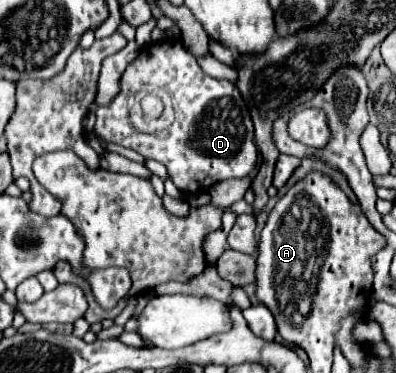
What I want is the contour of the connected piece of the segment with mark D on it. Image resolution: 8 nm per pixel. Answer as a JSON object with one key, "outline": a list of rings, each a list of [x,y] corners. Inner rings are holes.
{"outline":[[[160,41],[140,49],[138,57],[126,67],[120,87],[118,99],[110,103],[104,115],[92,105],[92,113],[96,115],[94,131],[110,143],[134,149],[146,159],[160,161],[182,193],[198,195],[220,181],[246,177],[256,169],[258,149],[254,143],[254,127],[244,99],[238,95],[238,87],[226,79],[218,81],[208,77],[180,41]],[[146,85],[170,91],[176,113],[174,123],[156,133],[140,133],[128,119],[130,99]],[[194,137],[200,137],[200,145],[194,145]]]}

